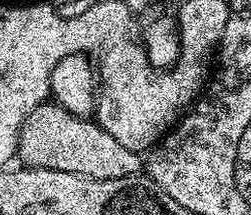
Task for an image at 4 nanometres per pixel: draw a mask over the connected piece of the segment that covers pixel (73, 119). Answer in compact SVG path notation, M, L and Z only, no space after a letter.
M56 102L35 106L35 110L27 114L17 138L16 159L26 168L63 170L67 174L100 180L135 176L143 168L142 157L127 150L127 146L122 146L116 138L111 138L96 119L72 116Z

